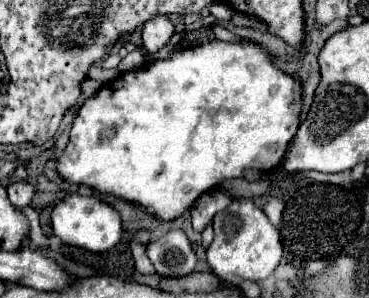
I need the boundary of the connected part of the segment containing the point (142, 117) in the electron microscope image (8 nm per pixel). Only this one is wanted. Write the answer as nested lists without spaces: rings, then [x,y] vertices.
[[[212,40],[212,42],[200,44],[200,46],[194,46],[188,50],[180,50],[170,60],[152,62],[140,70],[124,72],[120,78],[114,80],[114,84],[110,82],[110,84],[102,86],[94,96],[90,96],[80,106],[74,126],[70,130],[70,142],[68,142],[64,154],[56,162],[58,176],[70,184],[90,186],[96,194],[106,194],[106,196],[116,196],[120,200],[126,200],[160,222],[172,222],[172,220],[180,218],[196,202],[198,196],[218,188],[222,182],[234,180],[234,178],[244,178],[246,170],[270,172],[272,168],[282,164],[288,142],[294,138],[294,134],[298,130],[298,114],[300,114],[302,98],[298,100],[296,96],[302,96],[302,90],[300,90],[300,84],[296,84],[292,76],[288,76],[282,70],[278,70],[276,66],[272,66],[272,62],[268,58],[270,58],[268,50],[264,50],[262,46],[258,46],[254,42],[234,44],[234,42]]]

